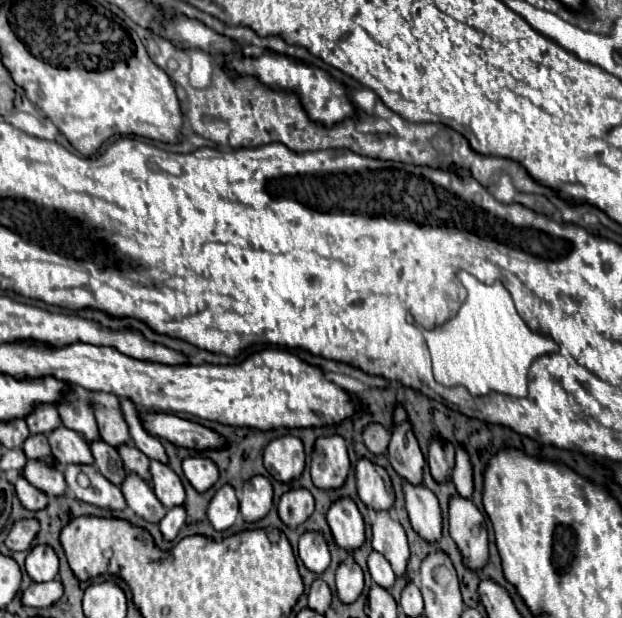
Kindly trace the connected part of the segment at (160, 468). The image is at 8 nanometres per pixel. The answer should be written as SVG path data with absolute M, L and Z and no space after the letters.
M152 459L150 461L150 477L152 477L152 491L156 493L156 497L160 499L160 503L166 509L170 509L172 505L182 505L186 501L186 493L184 493L182 481L170 469L170 465Z

